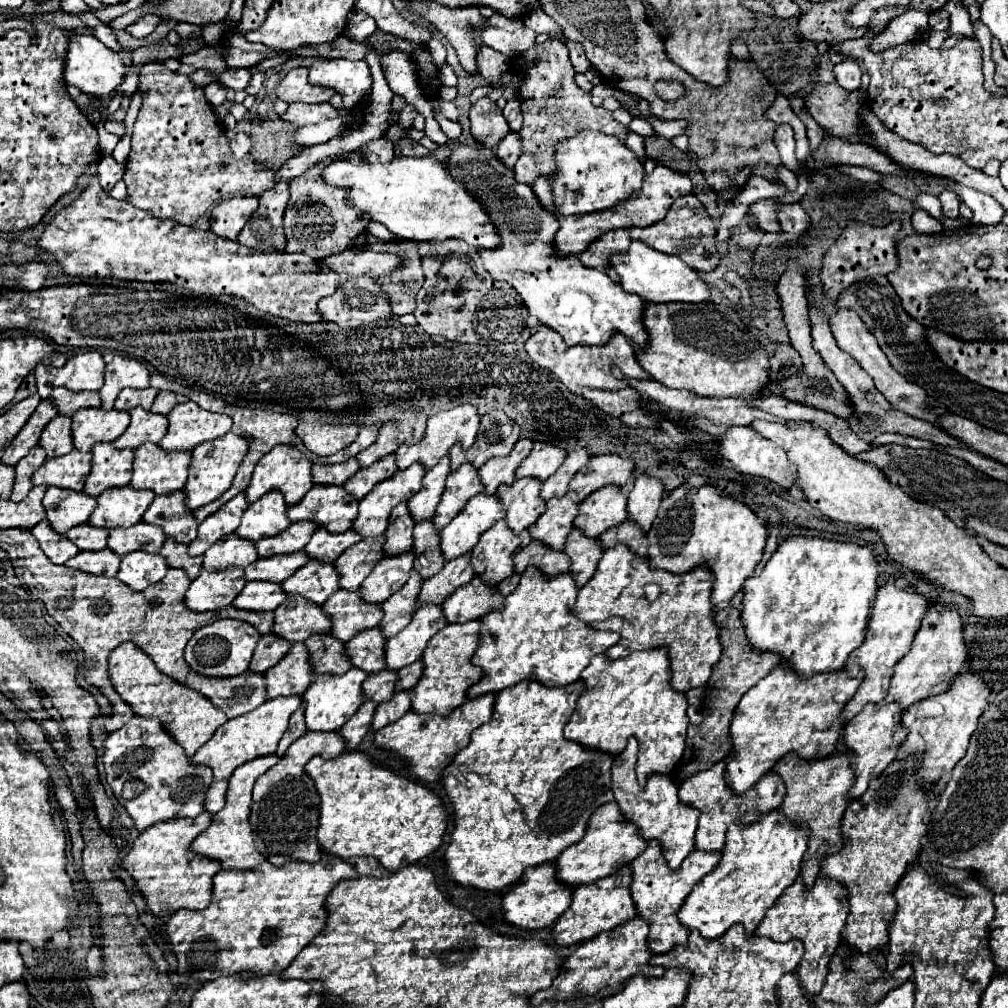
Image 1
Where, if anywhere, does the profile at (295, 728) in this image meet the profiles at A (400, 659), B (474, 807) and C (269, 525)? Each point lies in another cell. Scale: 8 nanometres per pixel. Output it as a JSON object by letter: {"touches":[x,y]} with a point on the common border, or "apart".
{"A":"apart","B":"apart","C":"apart"}

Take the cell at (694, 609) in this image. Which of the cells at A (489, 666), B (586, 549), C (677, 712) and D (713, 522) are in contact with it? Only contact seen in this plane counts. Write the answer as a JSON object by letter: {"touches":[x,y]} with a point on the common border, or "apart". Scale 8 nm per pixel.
{"A":{"touches":[592,626]},"B":{"touches":[594,572]},"C":{"touches":[647,649]},"D":{"touches":[689,571]}}

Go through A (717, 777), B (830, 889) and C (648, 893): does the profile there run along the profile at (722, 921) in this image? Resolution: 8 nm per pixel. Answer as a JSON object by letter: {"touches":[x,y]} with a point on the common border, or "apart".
{"A":{"touches":[746,823]},"B":{"touches":[776,902]},"C":{"touches":[691,891]}}

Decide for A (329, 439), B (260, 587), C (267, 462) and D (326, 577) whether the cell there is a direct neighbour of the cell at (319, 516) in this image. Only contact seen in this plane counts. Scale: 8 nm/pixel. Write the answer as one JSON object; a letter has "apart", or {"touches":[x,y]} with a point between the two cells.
{"A":"apart","B":"apart","C":{"touches":[301,497]},"D":"apart"}

